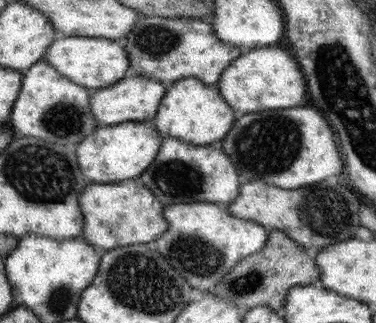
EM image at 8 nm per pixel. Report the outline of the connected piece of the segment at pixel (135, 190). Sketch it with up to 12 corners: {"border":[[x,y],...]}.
{"border":[[132,182],[84,190],[82,236],[99,251],[156,240],[164,204]]}

